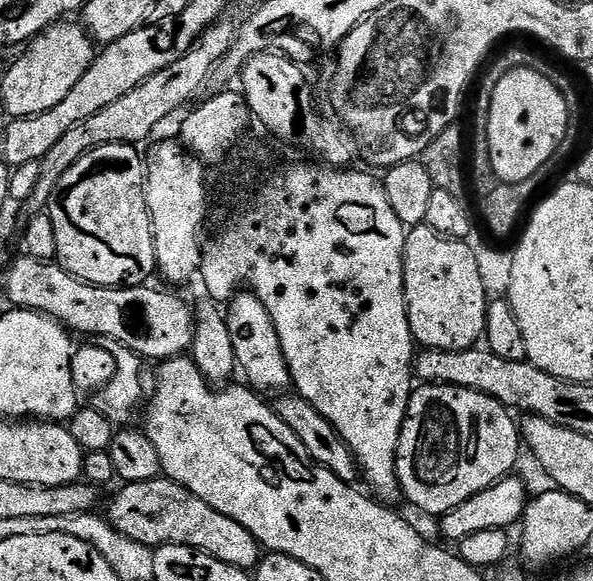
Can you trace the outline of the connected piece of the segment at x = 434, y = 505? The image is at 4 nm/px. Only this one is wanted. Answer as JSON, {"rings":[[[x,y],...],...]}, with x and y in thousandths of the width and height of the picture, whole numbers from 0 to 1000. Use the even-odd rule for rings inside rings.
{"rings":[[[710,661],[698,666],[696,680],[690,683],[686,713],[676,735],[676,752],[669,769],[669,826],[676,831],[676,854],[681,859],[690,859],[707,880],[718,881],[720,886],[732,888],[732,892],[742,892],[750,883],[767,878],[767,871],[788,864],[788,857],[821,843],[835,830],[847,826],[850,819],[860,818],[870,807],[865,804],[872,799],[872,783],[877,781],[879,775],[882,778],[882,756],[875,742],[875,730],[872,723],[865,725],[865,716],[867,711],[853,702],[850,695],[843,695],[835,685],[828,685],[813,675],[769,668],[759,661]]]}

